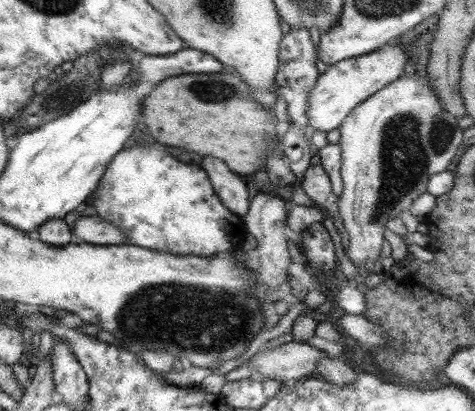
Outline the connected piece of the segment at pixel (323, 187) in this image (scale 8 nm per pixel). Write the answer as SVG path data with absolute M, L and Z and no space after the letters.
M314 165L309 174L303 178L300 186L315 204L326 208L339 236L347 238L347 231L343 228L341 217L337 210L338 198L331 192L330 180L326 172Z

